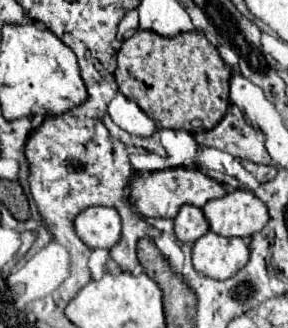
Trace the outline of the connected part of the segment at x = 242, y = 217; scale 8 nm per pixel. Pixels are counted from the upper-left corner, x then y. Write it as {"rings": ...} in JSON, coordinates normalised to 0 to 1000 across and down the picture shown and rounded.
{"rings":[[[802,579],[774,604],[726,610],[698,640],[705,640],[712,671],[726,677],[726,701],[760,720],[788,720],[788,726],[802,726],[802,720],[858,726],[858,720],[899,707],[934,671],[927,628],[865,579]]]}

